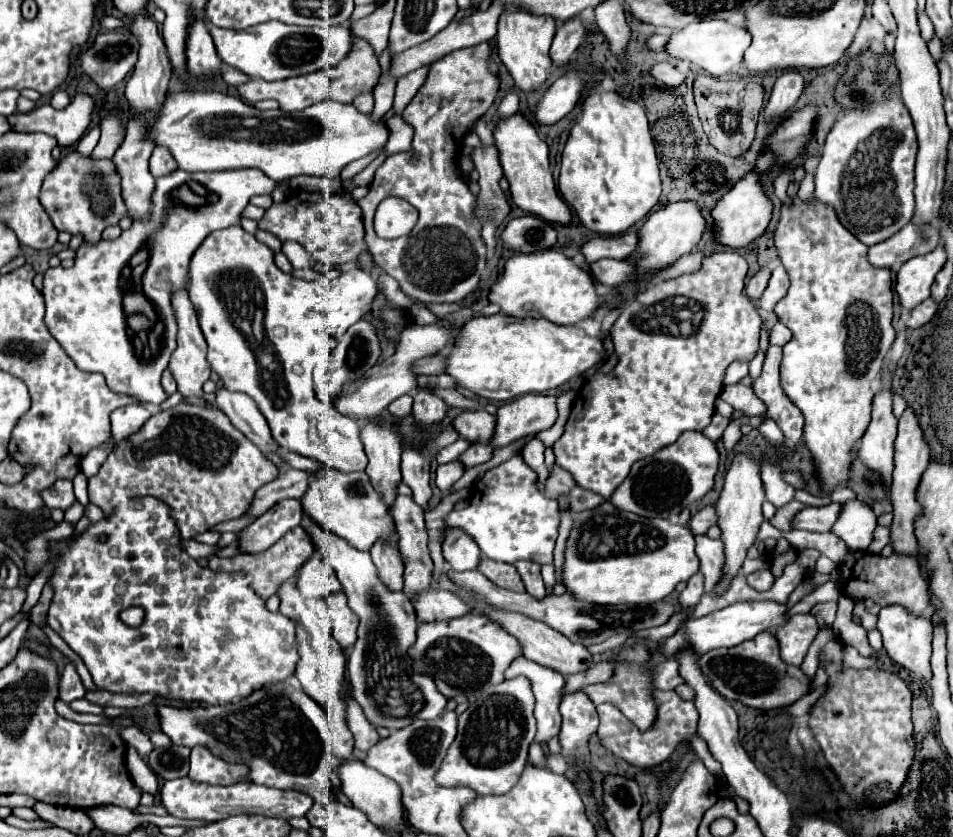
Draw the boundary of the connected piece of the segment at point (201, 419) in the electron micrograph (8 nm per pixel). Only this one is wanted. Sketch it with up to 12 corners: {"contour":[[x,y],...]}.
{"contour":[[178,404],[118,442],[90,502],[160,498],[188,540],[278,466],[222,410]]}

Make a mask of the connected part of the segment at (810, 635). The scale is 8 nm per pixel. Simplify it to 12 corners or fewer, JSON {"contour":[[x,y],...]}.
{"contour":[[794,614],[776,630],[780,656],[800,666],[820,626]]}

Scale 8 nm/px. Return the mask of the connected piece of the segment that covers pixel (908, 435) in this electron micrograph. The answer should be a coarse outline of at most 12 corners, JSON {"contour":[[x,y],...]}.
{"contour":[[914,408],[900,416],[892,472],[892,544],[918,554],[916,488],[930,446]]}

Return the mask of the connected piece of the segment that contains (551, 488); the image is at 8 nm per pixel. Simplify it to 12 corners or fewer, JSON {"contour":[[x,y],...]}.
{"contour":[[550,468],[544,482],[544,494],[548,498],[568,496],[576,482],[572,474]]}

